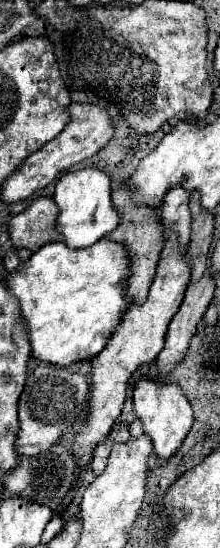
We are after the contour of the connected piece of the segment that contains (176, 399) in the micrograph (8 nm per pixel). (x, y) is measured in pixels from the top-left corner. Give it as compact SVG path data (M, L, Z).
M141 378L135 382L133 406L135 406L137 418L143 422L145 434L149 434L153 440L155 456L159 456L159 458L173 456L179 450L181 442L185 440L185 436L193 424L193 410L191 410L191 404L189 404L185 392L177 384Z

